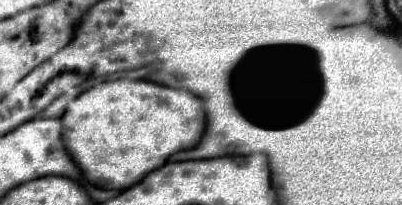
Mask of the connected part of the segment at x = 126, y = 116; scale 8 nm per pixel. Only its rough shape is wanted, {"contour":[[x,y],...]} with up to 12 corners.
{"contour":[[105,81],[61,117],[91,183],[125,189],[205,133],[203,99]]}

